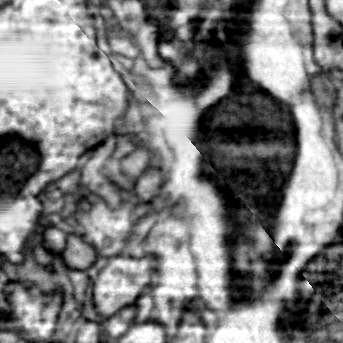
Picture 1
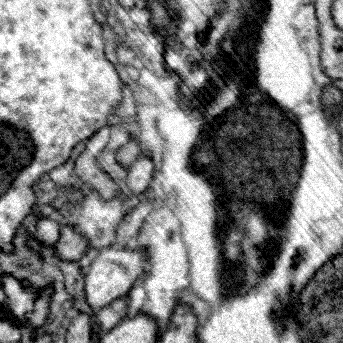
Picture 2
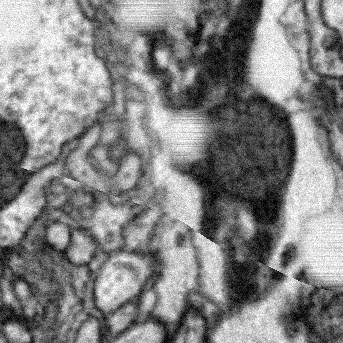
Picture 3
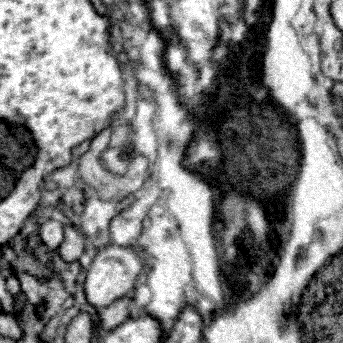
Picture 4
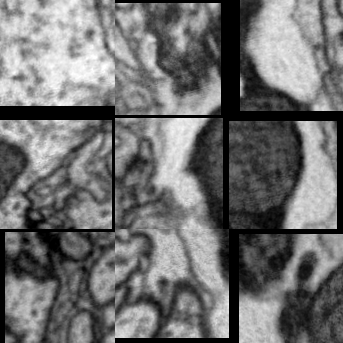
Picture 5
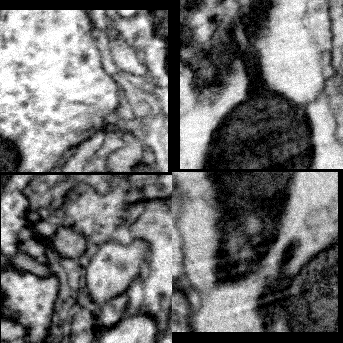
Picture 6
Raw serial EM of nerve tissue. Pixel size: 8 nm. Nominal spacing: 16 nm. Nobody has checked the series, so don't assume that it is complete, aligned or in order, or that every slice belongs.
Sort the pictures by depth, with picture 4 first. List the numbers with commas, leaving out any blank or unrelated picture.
4, 3, 2, 1, 6, 5

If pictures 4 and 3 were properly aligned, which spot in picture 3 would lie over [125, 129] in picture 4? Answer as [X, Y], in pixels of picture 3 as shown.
[115, 126]

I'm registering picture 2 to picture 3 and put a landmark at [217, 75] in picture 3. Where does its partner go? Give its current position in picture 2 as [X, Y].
[227, 78]

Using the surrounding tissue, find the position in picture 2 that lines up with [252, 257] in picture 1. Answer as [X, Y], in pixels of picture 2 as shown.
[244, 247]

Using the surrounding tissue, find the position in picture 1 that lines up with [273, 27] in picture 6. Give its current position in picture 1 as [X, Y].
[254, 22]

